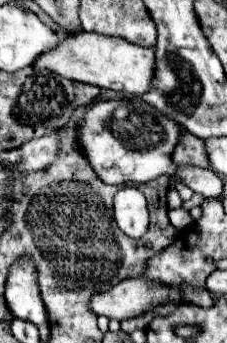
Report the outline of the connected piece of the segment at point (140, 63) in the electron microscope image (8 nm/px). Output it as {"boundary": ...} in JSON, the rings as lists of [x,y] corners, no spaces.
{"boundary":[[[81,31],[77,37],[63,37],[57,43],[57,49],[49,49],[49,53],[43,53],[33,61],[35,69],[49,69],[53,73],[59,73],[65,79],[91,83],[101,89],[113,89],[113,91],[127,91],[127,93],[145,93],[149,89],[149,83],[153,79],[153,53],[155,49],[139,47],[129,41],[123,41],[119,37],[107,37],[97,33]]]}

